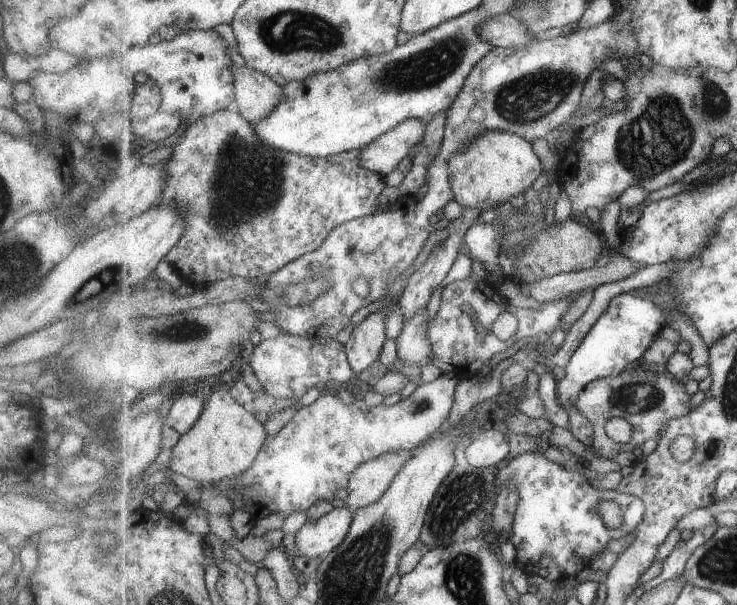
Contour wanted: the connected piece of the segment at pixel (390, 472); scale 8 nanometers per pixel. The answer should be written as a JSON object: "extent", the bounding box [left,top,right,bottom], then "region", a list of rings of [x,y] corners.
{"extent":[346,450,416,512],"region":[[[416,450],[383,454],[357,467],[346,487],[346,507],[356,512],[381,500]]]}

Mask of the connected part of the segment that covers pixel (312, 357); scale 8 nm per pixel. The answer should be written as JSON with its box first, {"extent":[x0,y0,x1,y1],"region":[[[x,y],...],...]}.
{"extent":[252,334,356,403],"region":[[[288,334],[261,340],[255,347],[252,366],[254,374],[268,394],[292,403],[300,403],[299,400],[308,390],[320,389],[331,380],[341,387],[346,386],[354,382],[353,374],[356,373],[341,342],[333,339],[321,344],[321,342],[315,342],[313,338]]]}

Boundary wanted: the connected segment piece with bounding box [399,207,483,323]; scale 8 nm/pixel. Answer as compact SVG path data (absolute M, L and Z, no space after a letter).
M464 207L462 215L453 222L451 226L450 234L447 239L443 239L441 246L433 252L433 254L425 253L425 255L420 259L420 261L413 267L413 273L410 276L409 284L405 287L402 297L399 301L400 311L403 313L403 323L407 320L411 320L417 312L425 310L426 306L431 300L431 294L433 290L441 287L441 284L445 282L453 262L457 260L457 250L463 242L467 231L475 224L479 223L483 216L482 210L477 210L477 208Z

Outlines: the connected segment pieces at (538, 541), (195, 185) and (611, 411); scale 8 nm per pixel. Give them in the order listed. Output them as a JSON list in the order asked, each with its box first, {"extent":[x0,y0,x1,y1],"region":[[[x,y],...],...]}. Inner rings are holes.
[{"extent":[497,452,646,583],"region":[[[544,452],[521,453],[497,468],[499,488],[511,486],[519,490],[519,504],[514,516],[510,541],[516,549],[516,565],[523,572],[533,572],[545,580],[559,583],[588,567],[593,558],[609,552],[607,544],[627,536],[645,518],[646,506],[638,496],[615,488],[593,488],[579,468],[566,470],[551,462]],[[615,500],[623,508],[623,526],[612,529],[599,514],[599,504]]]},{"extent":[161,106,386,291],"region":[[[235,106],[227,110],[221,108],[213,116],[205,114],[185,131],[184,138],[179,145],[173,148],[173,155],[166,164],[169,176],[167,176],[163,194],[161,194],[161,202],[165,204],[167,200],[169,204],[177,204],[183,210],[187,230],[177,246],[173,246],[173,250],[163,258],[163,262],[167,262],[179,274],[183,282],[192,285],[196,291],[203,289],[206,284],[209,286],[228,278],[243,277],[252,281],[265,280],[304,254],[321,248],[337,227],[358,218],[371,216],[377,208],[377,198],[381,196],[383,187],[386,186],[383,176],[379,172],[371,172],[361,166],[361,151],[359,150],[350,150],[343,154],[321,158],[309,158],[309,156],[299,156],[299,154],[291,154],[291,152],[283,152],[283,150],[274,150],[271,146],[263,144],[263,140],[257,138],[254,126],[244,116],[241,116]]]},{"extent":[575,365,694,459],"region":[[[635,365],[625,372],[620,372],[615,378],[594,380],[581,392],[575,406],[585,418],[589,418],[589,422],[593,423],[595,432],[592,448],[599,452],[599,456],[611,459],[621,452],[635,450],[637,446],[645,444],[651,438],[657,440],[659,430],[664,428],[665,422],[669,423],[673,419],[690,415],[694,411],[690,408],[690,402],[691,395],[687,394],[684,382],[677,380],[669,372],[651,372]],[[615,417],[629,420],[635,428],[631,442],[618,443],[607,435],[605,424]]]}]

